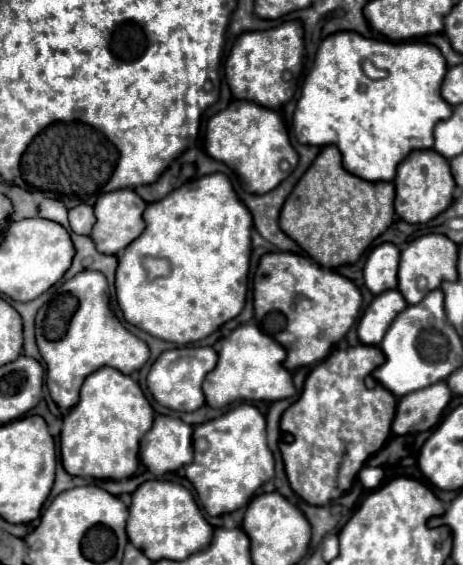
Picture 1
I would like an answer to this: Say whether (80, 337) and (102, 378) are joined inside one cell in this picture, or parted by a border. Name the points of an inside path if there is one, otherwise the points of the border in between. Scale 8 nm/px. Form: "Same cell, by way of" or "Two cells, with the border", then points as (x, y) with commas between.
Two cells, with the border (65, 412), (79, 401), (82, 384), (97, 369), (109, 366), (117, 369), (117, 371), (121, 371), (121, 373), (125, 373), (125, 375), (133, 376)

